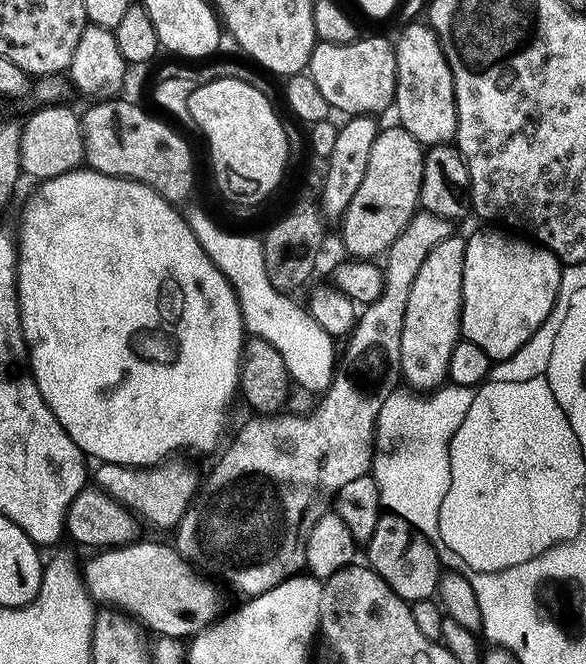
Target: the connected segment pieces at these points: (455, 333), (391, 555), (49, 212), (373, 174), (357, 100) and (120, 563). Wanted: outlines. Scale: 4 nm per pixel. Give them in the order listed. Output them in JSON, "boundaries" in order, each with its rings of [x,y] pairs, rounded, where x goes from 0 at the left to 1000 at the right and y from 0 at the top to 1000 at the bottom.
{"boundaries":[[[[783,352],[763,355],[720,395],[700,435],[700,455],[693,455],[693,485],[686,485],[686,545],[683,565],[688,577],[703,587],[742,587],[765,572],[768,527],[788,511],[785,497],[785,468],[788,467],[788,413],[795,389],[794,357]]],[[[667,774],[650,776],[637,807],[625,818],[625,827],[628,827],[626,854],[637,855],[652,870],[652,877],[659,877],[666,889],[672,889],[672,895],[698,907],[734,904],[746,896],[754,866],[753,833],[746,821],[732,809],[720,806],[693,780]]],[[[143,250],[126,259],[99,262],[67,280],[70,283],[43,304],[41,321],[34,325],[27,447],[34,456],[44,547],[92,630],[99,630],[113,654],[119,654],[145,688],[157,691],[159,687],[159,694],[179,699],[227,699],[230,705],[242,705],[299,688],[305,675],[367,682],[384,661],[389,613],[394,611],[396,601],[404,601],[406,596],[410,538],[420,511],[410,456],[396,428],[379,413],[379,407],[372,407],[372,401],[358,395],[352,377],[345,377],[338,358],[331,358],[324,340],[312,333],[302,309],[276,298],[256,280],[239,277],[234,271],[210,271],[200,265],[159,259]]],[[[655,190],[647,194],[637,224],[631,226],[623,268],[577,337],[596,387],[647,387],[660,381],[672,358],[679,358],[679,352],[693,346],[713,318],[724,230],[725,224],[691,193]]],[[[616,53],[596,66],[543,63],[522,104],[536,130],[549,136],[561,164],[590,169],[596,176],[647,172],[671,161],[676,149],[676,74],[655,54]]],[[[246,810],[230,819],[213,819],[210,825],[179,825],[152,837],[157,839],[152,840],[150,849],[147,843],[140,860],[143,881],[148,883],[159,905],[171,908],[172,904],[177,913],[189,913],[230,931],[247,947],[253,944],[256,950],[266,952],[259,955],[268,959],[326,961],[370,932],[367,883],[358,875],[346,873],[341,869],[346,866],[319,843],[312,843],[292,818],[265,819],[263,815]]]]}

